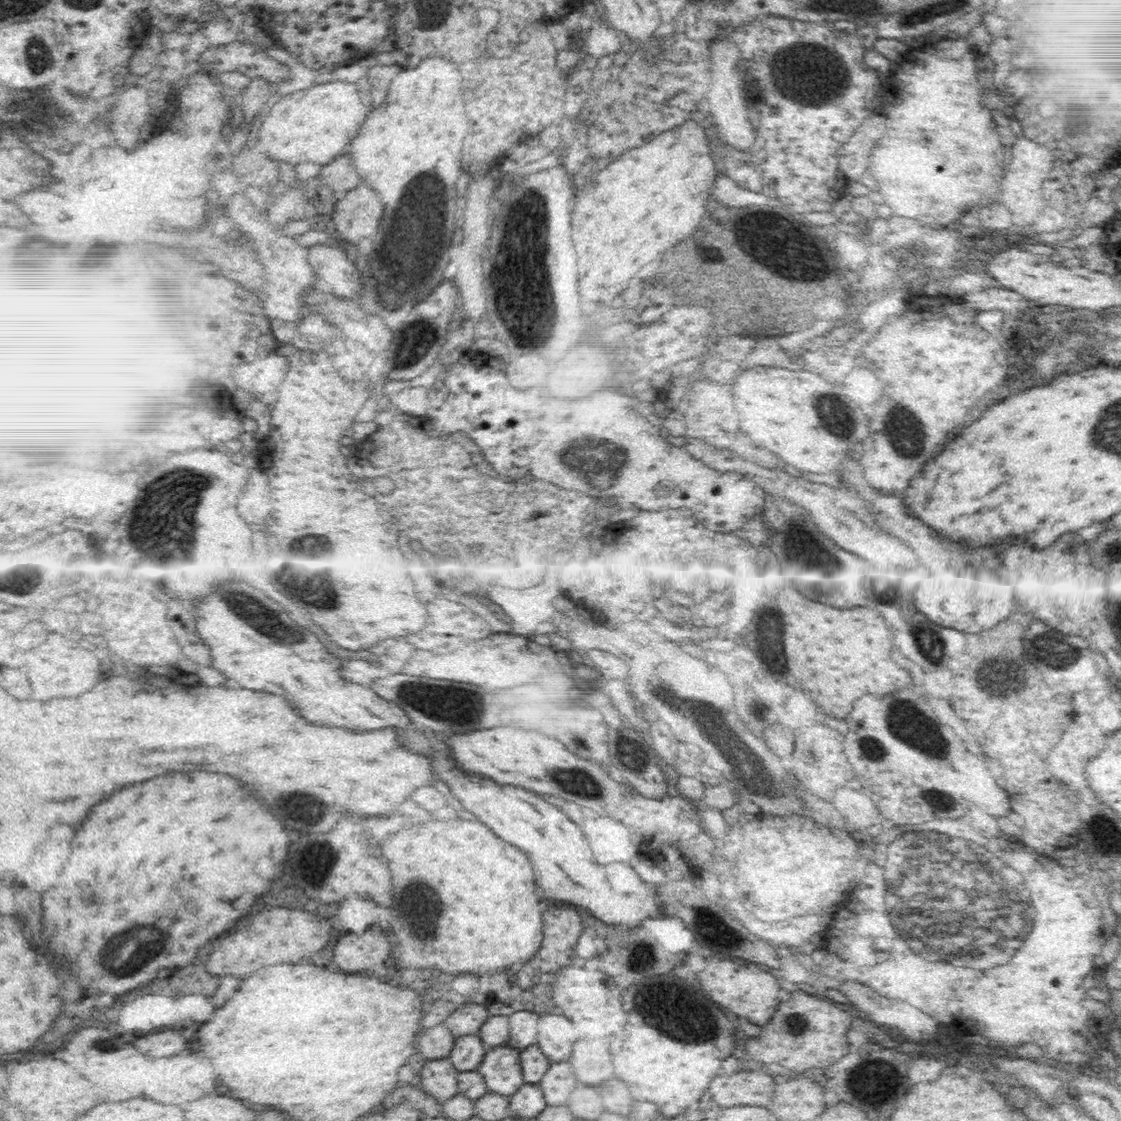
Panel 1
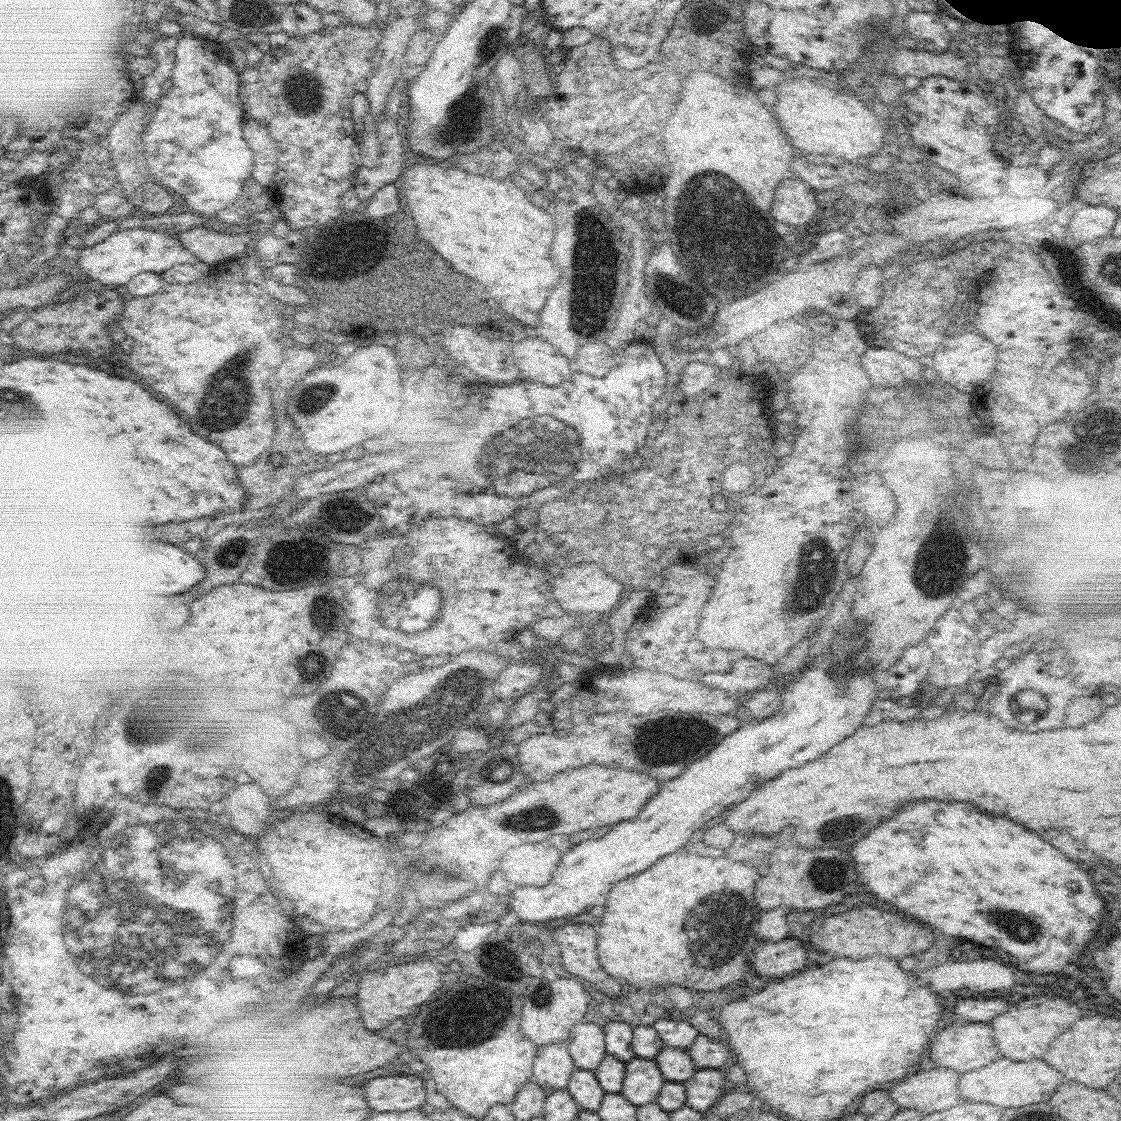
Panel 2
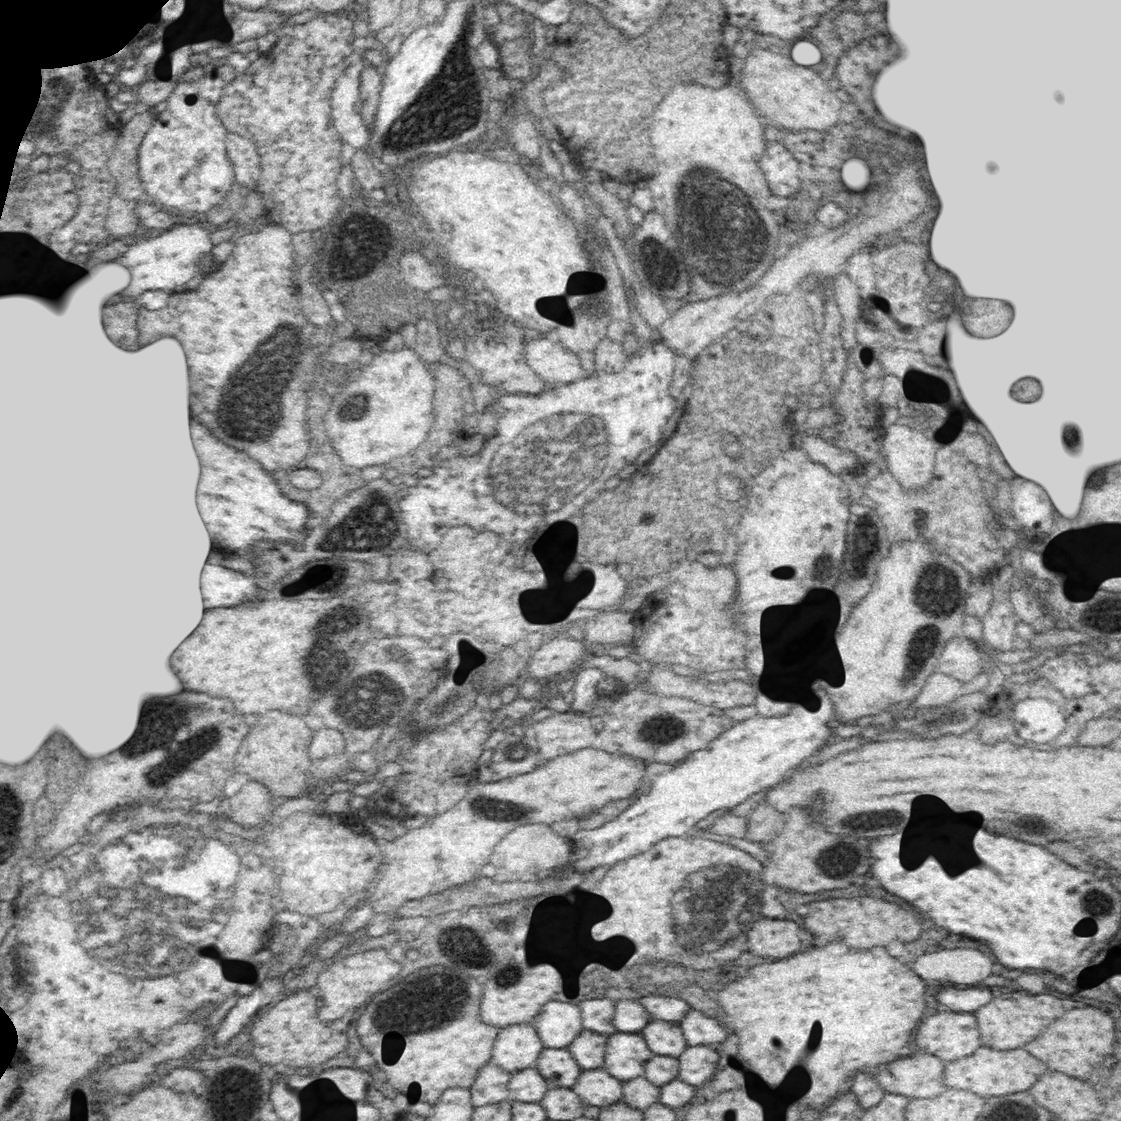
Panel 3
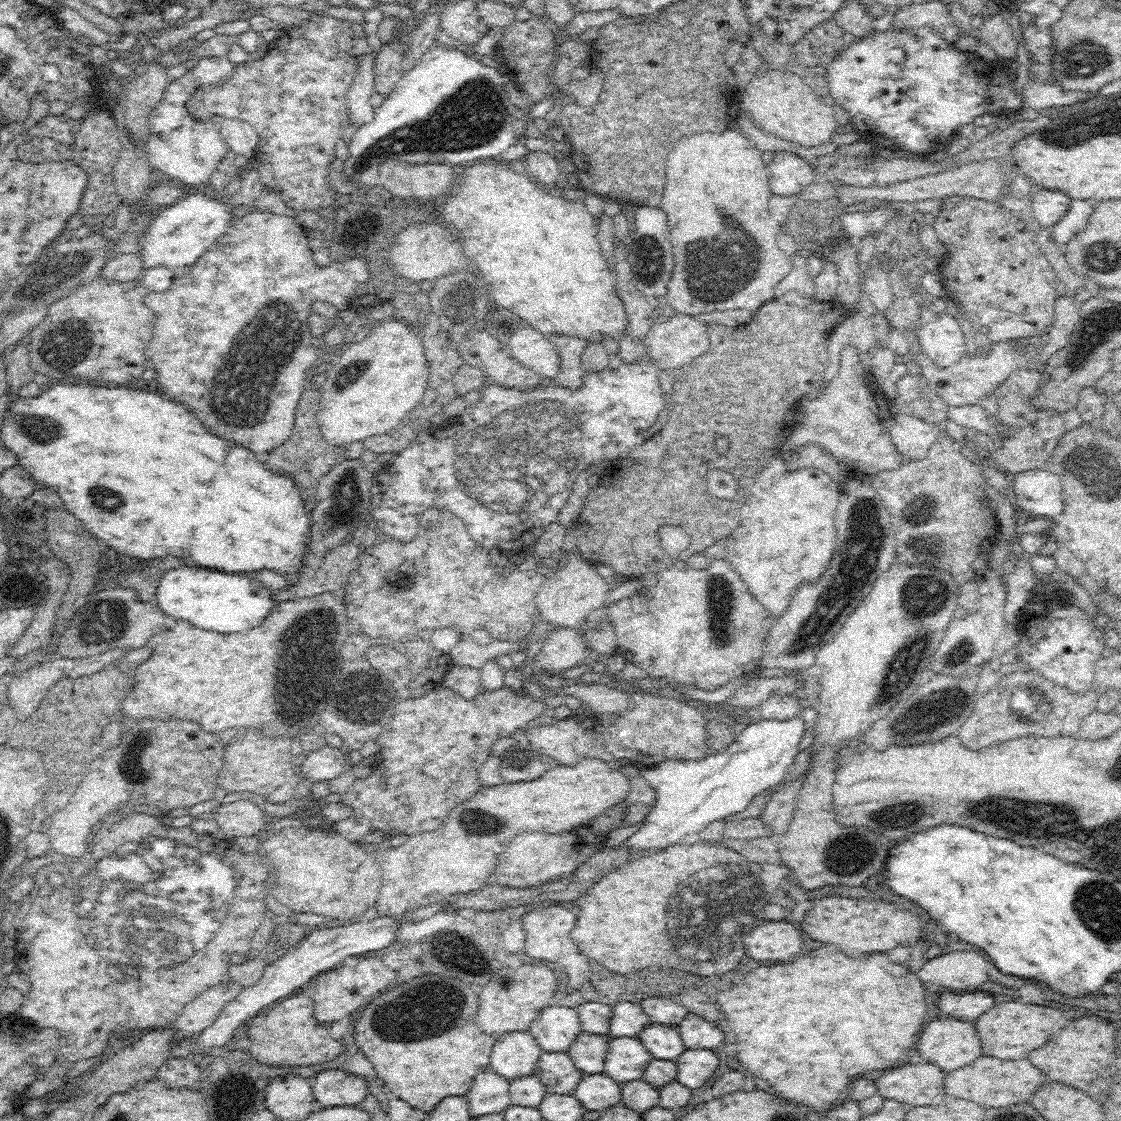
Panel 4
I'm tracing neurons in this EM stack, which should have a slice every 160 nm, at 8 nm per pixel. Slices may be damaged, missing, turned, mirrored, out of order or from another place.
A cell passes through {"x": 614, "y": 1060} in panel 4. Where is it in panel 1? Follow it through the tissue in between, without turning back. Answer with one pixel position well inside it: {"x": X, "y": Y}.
{"x": 502, "y": 1072}

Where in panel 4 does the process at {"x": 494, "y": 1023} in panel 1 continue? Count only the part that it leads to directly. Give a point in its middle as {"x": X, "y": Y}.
{"x": 628, "y": 1019}

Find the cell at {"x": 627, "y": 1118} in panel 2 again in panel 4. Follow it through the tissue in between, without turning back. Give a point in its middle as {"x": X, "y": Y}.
{"x": 598, "y": 1092}

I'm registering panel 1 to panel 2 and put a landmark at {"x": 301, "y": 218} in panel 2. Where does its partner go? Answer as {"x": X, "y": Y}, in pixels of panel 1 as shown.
{"x": 820, "y": 206}

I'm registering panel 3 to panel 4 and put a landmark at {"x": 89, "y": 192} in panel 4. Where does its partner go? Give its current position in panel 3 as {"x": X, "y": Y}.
{"x": 92, "y": 214}

